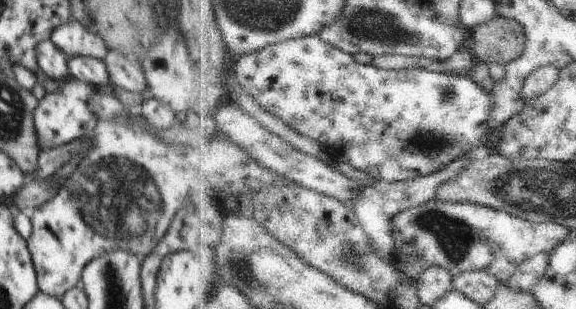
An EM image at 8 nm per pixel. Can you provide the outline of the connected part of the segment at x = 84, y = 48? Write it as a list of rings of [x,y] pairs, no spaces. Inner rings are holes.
[[[70,17],[66,24],[62,24],[52,32],[51,40],[68,58],[84,56],[103,60],[109,52],[101,37],[89,32],[73,17]]]

